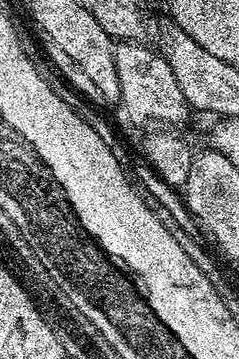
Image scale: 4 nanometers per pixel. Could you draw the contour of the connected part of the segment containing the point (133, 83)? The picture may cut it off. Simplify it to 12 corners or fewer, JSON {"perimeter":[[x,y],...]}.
{"perimeter":[[137,40],[113,47],[120,109],[177,128],[191,115],[171,64]]}

